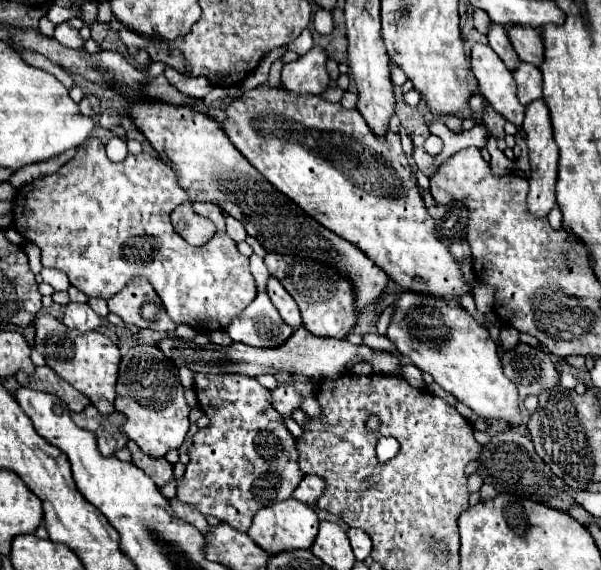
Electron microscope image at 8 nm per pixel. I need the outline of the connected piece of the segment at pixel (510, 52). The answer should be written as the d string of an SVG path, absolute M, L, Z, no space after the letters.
M493 23L491 25L491 29L489 29L489 45L491 45L491 49L503 59L503 63L511 69L511 71L515 71L517 67L519 67L519 57L515 55L515 49L511 47L511 43L509 43L509 39L507 39L507 33L503 31L503 27L501 25L497 25L497 23Z

